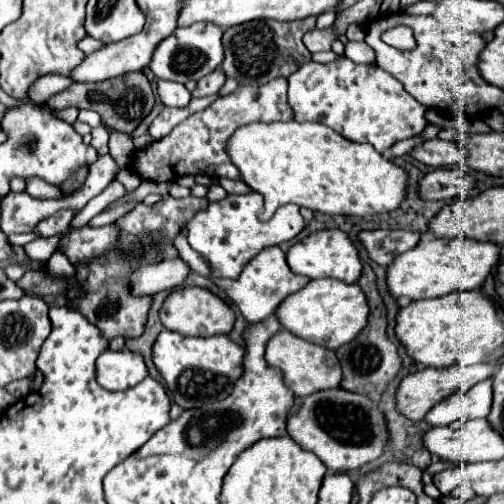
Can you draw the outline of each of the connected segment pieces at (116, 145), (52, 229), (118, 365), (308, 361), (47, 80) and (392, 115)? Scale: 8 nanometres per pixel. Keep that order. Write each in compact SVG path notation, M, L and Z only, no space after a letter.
M110 130L110 154L114 158L114 162L118 164L118 168L128 168L132 162L132 154L134 154L134 144L132 144L132 136L130 134L122 134L116 130Z
M70 210L58 212L56 216L50 216L48 220L40 222L40 224L36 226L34 232L42 234L44 238L54 236L54 234L62 234L62 232L68 232L68 230L70 230L70 220L72 220L72 218L74 218L74 212L70 212Z
M128 348L120 352L106 350L96 360L96 382L110 392L132 388L146 376L148 370L142 356L130 352Z
M278 330L272 340L268 340L266 344L266 362L272 368L282 370L284 374L284 384L296 394L296 396L308 396L312 392L318 390L326 390L326 388L336 388L340 386L340 362L336 360L336 354L328 348L316 346L312 342L306 342L298 336L294 336L288 330Z
M43 76L32 84L28 94L30 94L30 98L34 102L45 102L54 92L66 90L72 84L74 84L72 78L64 78L64 76Z
M338 56L336 60L328 64L318 62L306 62L302 64L294 74L288 76L288 102L294 108L294 116L298 122L322 122L324 126L332 128L340 136L352 140L352 142L370 142L378 152L388 150L398 140L406 140L414 134L420 134L428 120L426 112L428 108L420 102L416 102L400 82L396 82L388 72L378 68L376 64L356 64L348 60L346 56Z

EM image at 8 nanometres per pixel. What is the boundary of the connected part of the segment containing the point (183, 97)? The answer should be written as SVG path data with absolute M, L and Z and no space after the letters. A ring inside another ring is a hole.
M158 80L158 96L162 98L164 106L184 108L190 102L190 92L186 90L186 86L170 80Z

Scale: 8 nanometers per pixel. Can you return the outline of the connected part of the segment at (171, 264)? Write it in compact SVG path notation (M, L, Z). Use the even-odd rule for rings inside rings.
M182 258L150 264L132 274L132 292L140 296L140 294L156 294L162 290L172 290L184 284L184 280L190 274L192 270Z

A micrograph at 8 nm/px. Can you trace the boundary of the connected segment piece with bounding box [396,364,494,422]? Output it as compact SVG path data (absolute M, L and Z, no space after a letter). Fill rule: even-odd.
M478 364L478 366L452 366L452 368L424 368L418 370L414 374L408 374L406 378L402 378L398 390L396 390L396 408L402 416L406 416L412 422L418 422L426 416L426 412L438 404L440 400L444 400L446 396L450 396L456 390L468 390L470 386L474 386L480 380L486 380L494 370L494 364Z

